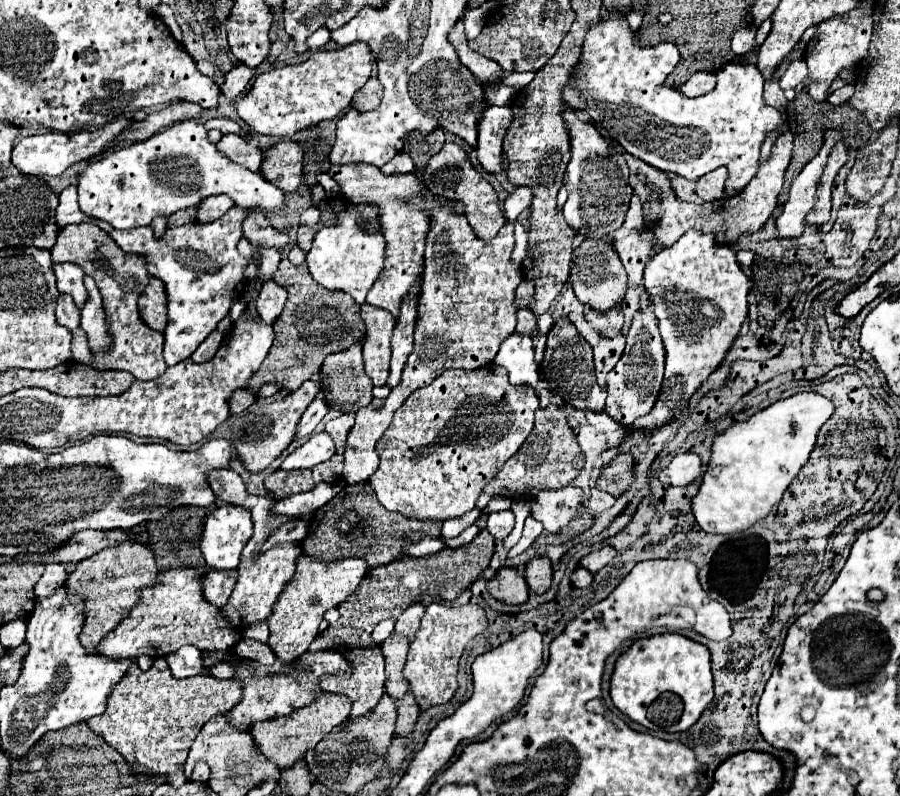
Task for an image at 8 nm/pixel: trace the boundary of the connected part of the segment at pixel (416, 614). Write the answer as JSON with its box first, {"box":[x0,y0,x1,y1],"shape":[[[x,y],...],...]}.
{"box":[392,602,424,642],"shape":[[[420,602],[406,608],[406,612],[402,612],[402,616],[396,620],[396,626],[394,626],[392,634],[402,634],[412,642],[414,634],[420,628],[420,620],[422,620],[420,614],[424,614],[424,604],[420,604]]]}

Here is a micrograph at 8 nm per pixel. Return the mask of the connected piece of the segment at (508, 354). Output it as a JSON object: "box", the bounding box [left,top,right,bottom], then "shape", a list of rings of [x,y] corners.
{"box":[496,333,538,390],"shape":[[[518,333],[510,335],[500,346],[496,364],[504,366],[510,374],[510,384],[518,388],[538,390],[536,384],[536,362],[534,362],[533,339]]]}

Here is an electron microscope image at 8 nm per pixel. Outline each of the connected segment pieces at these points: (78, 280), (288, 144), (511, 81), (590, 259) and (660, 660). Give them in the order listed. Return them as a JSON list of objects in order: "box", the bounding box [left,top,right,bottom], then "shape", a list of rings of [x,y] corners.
[{"box":[54,264,88,310],"shape":[[[54,264],[54,272],[56,272],[58,290],[62,294],[72,296],[76,308],[82,310],[84,304],[88,302],[88,290],[84,286],[82,268],[78,264]]]},{"box":[260,138,304,192],"shape":[[[284,138],[264,152],[260,174],[282,192],[296,192],[304,182],[304,148]]]},{"box":[502,72,535,91],"shape":[[[512,72],[507,77],[502,79],[504,85],[513,87],[515,90],[520,91],[525,88],[534,78],[535,72]]]},{"box":[570,240,628,314],"shape":[[[584,240],[578,248],[574,248],[570,264],[570,282],[576,298],[600,314],[606,314],[610,308],[618,306],[628,290],[626,270],[612,244],[604,240]]]},{"box":[610,632,714,730],"shape":[[[672,632],[640,638],[620,654],[610,680],[610,696],[622,714],[648,730],[688,730],[714,698],[710,652],[706,646]]]}]

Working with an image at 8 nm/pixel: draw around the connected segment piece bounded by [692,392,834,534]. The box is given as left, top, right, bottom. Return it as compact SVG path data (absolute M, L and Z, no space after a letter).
M800 392L718 434L712 444L710 470L692 500L698 526L710 534L736 534L764 520L808 462L816 436L832 412L834 404L826 396Z

